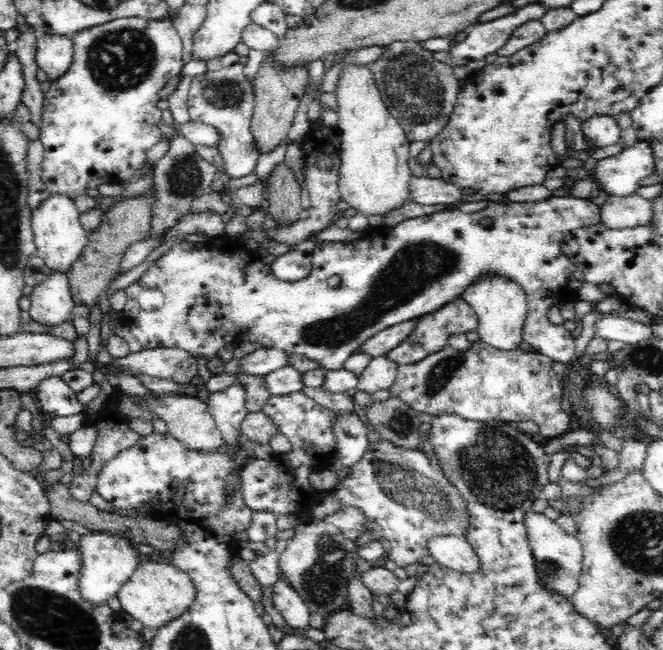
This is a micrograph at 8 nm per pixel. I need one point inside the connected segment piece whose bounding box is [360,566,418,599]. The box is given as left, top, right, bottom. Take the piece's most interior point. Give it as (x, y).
(378, 580)

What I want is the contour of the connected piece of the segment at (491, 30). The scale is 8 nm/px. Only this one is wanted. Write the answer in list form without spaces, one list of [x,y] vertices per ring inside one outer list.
[[[537,1],[536,3],[517,8],[513,13],[505,17],[474,24],[468,29],[467,37],[463,41],[459,43],[454,42],[450,46],[448,50],[449,60],[446,63],[452,66],[453,69],[456,68],[456,66],[468,64],[470,60],[485,59],[488,54],[494,54],[494,52],[497,52],[498,48],[502,48],[502,46],[508,42],[510,34],[512,34],[518,26],[522,26],[522,24],[530,20],[541,20],[542,16],[549,10],[550,8],[544,7],[544,5],[540,4],[540,1]]]

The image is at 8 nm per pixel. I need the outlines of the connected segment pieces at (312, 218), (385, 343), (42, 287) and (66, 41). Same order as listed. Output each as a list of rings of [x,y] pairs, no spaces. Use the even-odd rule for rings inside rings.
[[[322,124],[310,130],[309,134],[302,140],[302,153],[304,166],[306,166],[305,184],[309,191],[311,207],[308,209],[310,216],[306,219],[298,220],[294,224],[287,225],[284,229],[275,228],[265,231],[268,238],[274,242],[284,242],[284,244],[294,246],[314,236],[335,222],[338,209],[336,204],[341,200],[339,193],[339,169],[341,159],[339,158],[340,142],[338,131],[334,126]]]
[[[412,318],[412,320],[401,322],[396,326],[385,328],[366,340],[358,348],[358,351],[364,351],[364,353],[370,355],[370,358],[385,355],[389,350],[397,347],[402,340],[406,340],[414,332],[416,324],[418,324],[418,318]]]
[[[53,271],[42,284],[34,286],[29,298],[31,318],[44,326],[60,326],[68,322],[76,306],[68,275],[62,272]]]
[[[43,34],[36,38],[34,59],[38,68],[47,73],[48,81],[57,81],[72,64],[73,42],[71,37],[58,34]]]

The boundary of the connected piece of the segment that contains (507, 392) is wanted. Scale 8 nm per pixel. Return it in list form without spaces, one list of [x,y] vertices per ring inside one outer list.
[[[482,342],[473,343],[472,349],[466,352],[446,346],[418,364],[399,366],[389,392],[392,397],[410,405],[416,412],[426,412],[432,417],[438,414],[455,414],[466,420],[478,422],[497,420],[506,423],[532,420],[539,426],[540,436],[551,439],[565,434],[571,419],[570,415],[562,409],[562,383],[552,368],[551,358],[536,351],[525,351],[519,348],[498,350]]]

